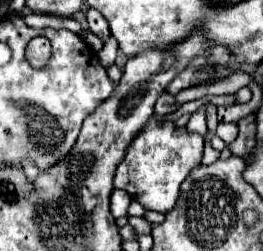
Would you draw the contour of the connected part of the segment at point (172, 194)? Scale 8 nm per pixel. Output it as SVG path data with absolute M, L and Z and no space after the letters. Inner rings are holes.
M152 115L126 149L126 157L114 173L114 187L124 189L144 209L168 213L178 199L182 181L202 161L202 149L202 135L190 133L186 127L176 127L174 121Z

